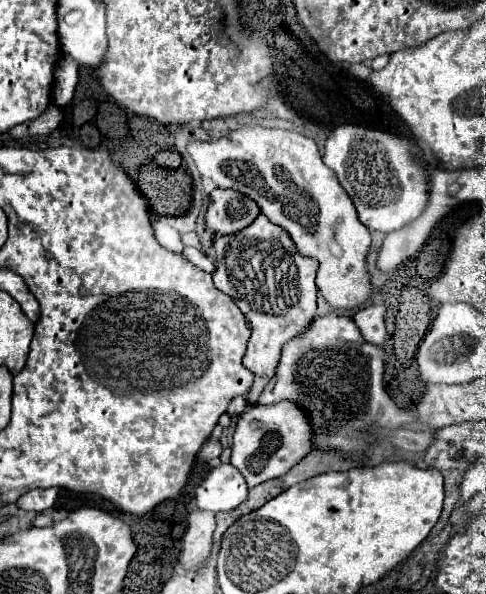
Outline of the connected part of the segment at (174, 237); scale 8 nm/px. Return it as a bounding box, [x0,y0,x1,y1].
[151,216,183,254]

